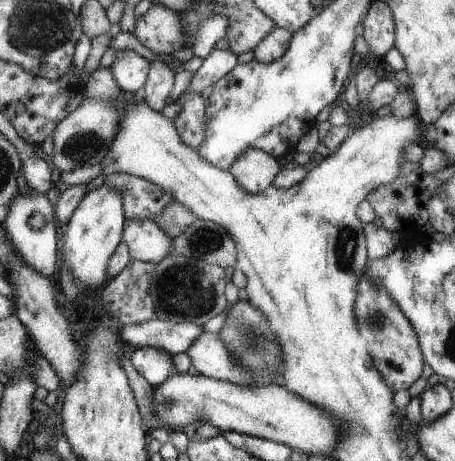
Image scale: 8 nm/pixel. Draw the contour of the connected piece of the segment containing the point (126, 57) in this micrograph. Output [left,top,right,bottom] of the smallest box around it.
[109,49,150,94]

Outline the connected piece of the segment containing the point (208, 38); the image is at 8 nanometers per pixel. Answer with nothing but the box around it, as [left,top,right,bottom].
[191,14,229,59]

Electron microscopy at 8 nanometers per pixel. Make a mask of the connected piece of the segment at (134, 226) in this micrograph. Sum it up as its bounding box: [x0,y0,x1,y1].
[121,218,171,264]

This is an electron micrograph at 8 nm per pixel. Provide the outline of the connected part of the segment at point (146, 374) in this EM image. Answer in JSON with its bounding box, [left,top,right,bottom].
[128,347,176,387]

